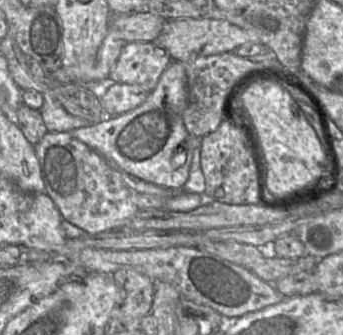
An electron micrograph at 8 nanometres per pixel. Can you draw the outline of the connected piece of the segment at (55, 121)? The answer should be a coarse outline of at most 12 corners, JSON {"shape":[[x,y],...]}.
{"shape":[[52,90],[42,94],[40,112],[48,132],[94,125],[69,114]]}

